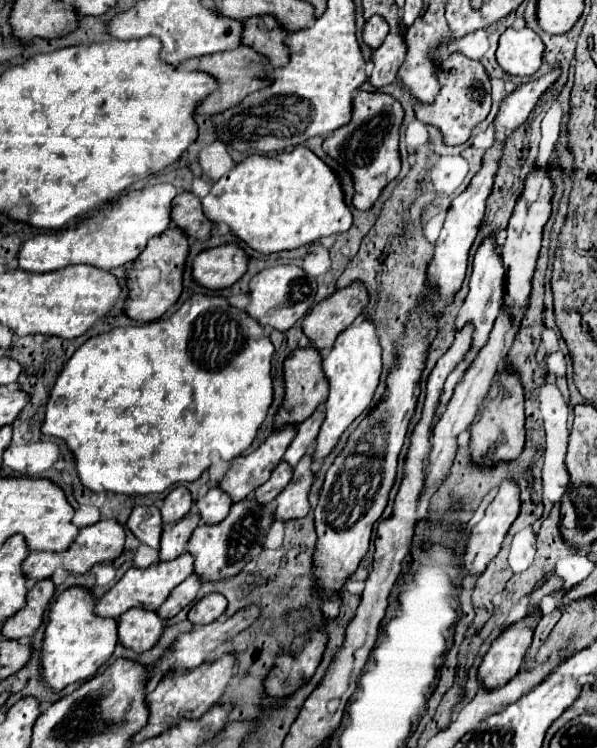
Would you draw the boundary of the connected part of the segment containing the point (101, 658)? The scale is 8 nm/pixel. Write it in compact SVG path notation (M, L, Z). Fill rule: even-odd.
M66 589L48 611L44 641L40 649L42 683L48 691L62 691L66 685L92 677L110 657L118 641L118 625L114 619L94 615L96 599L88 589Z

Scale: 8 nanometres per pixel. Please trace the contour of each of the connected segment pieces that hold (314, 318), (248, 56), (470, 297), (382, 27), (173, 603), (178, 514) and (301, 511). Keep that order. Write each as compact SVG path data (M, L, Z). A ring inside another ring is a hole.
M354 283L320 301L302 321L302 333L318 351L330 351L336 337L350 327L368 303L364 285Z
M240 45L240 47L236 47L232 51L224 51L224 53L214 53L214 55L194 57L194 59L182 61L180 65L176 65L176 69L180 69L180 71L202 71L202 73L210 73L214 79L216 79L216 71L222 71L220 73L220 81L218 81L218 89L214 91L214 95L208 95L196 107L196 113L200 113L200 115L216 115L216 113L222 113L228 107L238 105L246 95L250 95L250 93L254 93L254 91L258 91L262 87L268 87L268 81L256 77L258 73L266 73L266 59L262 55L258 55L254 49L246 47L246 45Z
M486 237L484 243L480 245L480 249L476 251L476 257L474 257L474 271L470 275L470 291L464 299L464 305L460 307L458 315L456 315L456 331L460 331L462 327L466 327L468 323L474 327L474 333L472 333L472 347L468 351L468 355L460 361L460 365L456 365L456 369L448 375L446 383L444 383L444 391L440 395L440 403L436 407L436 419L440 419L444 407L448 405L448 399L452 397L452 391L456 387L456 383L460 383L460 379L464 377L464 371L470 367L472 359L476 357L476 351L480 351L480 347L484 347L484 343L488 341L488 335L492 331L492 325L500 313L500 307L502 307L502 297L504 297L504 267L502 267L502 261L500 261L500 255L494 253L494 237Z
M374 15L366 25L364 25L364 31L362 31L362 41L368 45L368 47L380 47L384 37L390 33L390 27L384 23L382 17Z
M194 573L186 581L182 581L172 591L172 595L164 601L164 607L160 607L160 611L158 611L160 619L168 621L168 619L176 617L186 605L190 605L196 599L196 593L198 593L200 585L202 585L202 579L198 579L198 575L194 575Z
M186 487L172 489L160 507L162 523L174 523L174 521L182 519L184 515L188 515L190 505L192 505L192 497Z
M304 455L300 459L300 463L294 467L292 481L276 497L274 521L290 521L290 519L298 519L298 517L306 517L308 515L308 511L310 511L308 493L310 493L312 481L314 481L312 457Z

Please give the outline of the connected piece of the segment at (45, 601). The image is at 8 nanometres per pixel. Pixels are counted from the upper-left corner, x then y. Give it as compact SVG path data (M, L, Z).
M50 579L32 583L32 587L28 589L26 605L22 607L22 611L12 615L12 619L8 619L2 625L2 637L8 637L12 641L32 637L44 619L44 613L50 605L52 595L54 595L54 583Z

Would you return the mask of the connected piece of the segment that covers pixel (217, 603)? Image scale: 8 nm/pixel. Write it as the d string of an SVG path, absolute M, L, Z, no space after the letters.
M212 593L206 595L204 599L200 599L188 613L188 621L194 625L208 625L212 621L216 621L220 615L224 615L226 611L226 597L220 593Z

